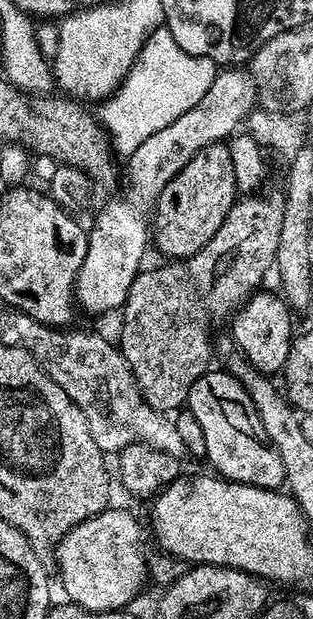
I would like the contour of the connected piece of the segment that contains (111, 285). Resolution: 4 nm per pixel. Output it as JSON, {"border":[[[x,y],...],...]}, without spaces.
{"border":[[[222,68],[217,71],[215,78],[212,80],[211,87],[208,88],[208,92],[204,94],[204,98],[200,100],[194,108],[188,109],[188,112],[184,112],[182,116],[178,116],[176,120],[173,120],[172,124],[168,124],[166,128],[161,128],[160,132],[155,132],[152,136],[148,137],[148,140],[144,140],[142,144],[135,151],[128,155],[128,161],[130,162],[126,166],[126,191],[123,192],[119,198],[114,198],[98,215],[94,218],[94,227],[89,227],[88,237],[86,240],[86,255],[84,256],[84,264],[80,268],[78,278],[74,281],[74,297],[77,305],[82,306],[90,314],[102,314],[105,310],[117,311],[119,308],[125,306],[126,297],[128,292],[132,288],[134,278],[143,269],[144,263],[142,263],[142,257],[146,254],[146,246],[148,250],[148,219],[153,215],[154,208],[158,204],[158,197],[160,192],[170,183],[174,177],[176,177],[180,171],[184,168],[184,164],[188,164],[188,160],[192,160],[192,156],[196,156],[196,152],[200,152],[204,148],[208,148],[213,142],[222,142],[223,140],[229,139],[231,135],[239,129],[238,125],[245,120],[250,114],[250,109],[255,109],[256,106],[256,91],[254,89],[254,79],[250,77],[249,73],[242,68]]]}

